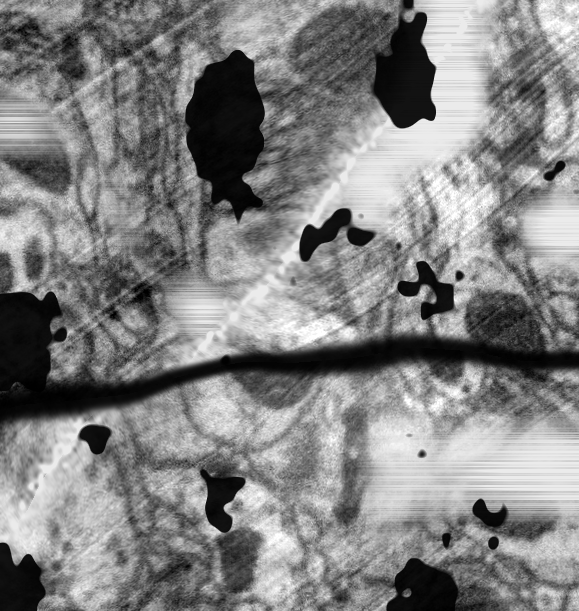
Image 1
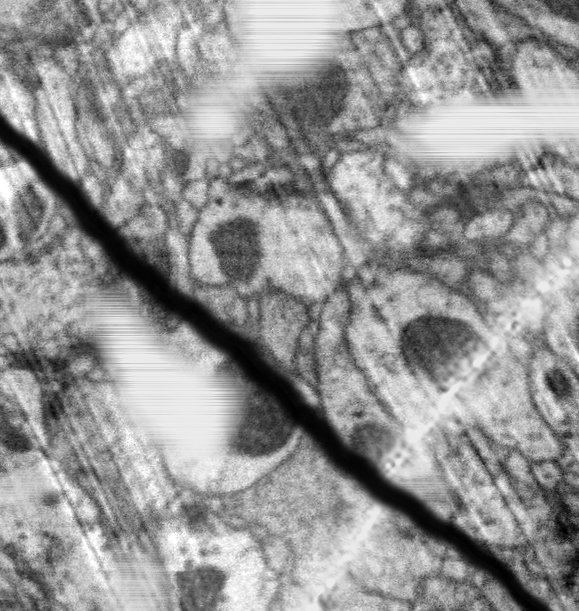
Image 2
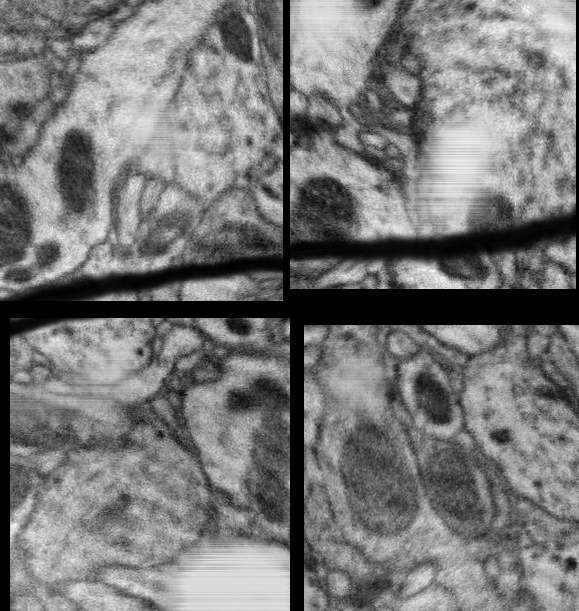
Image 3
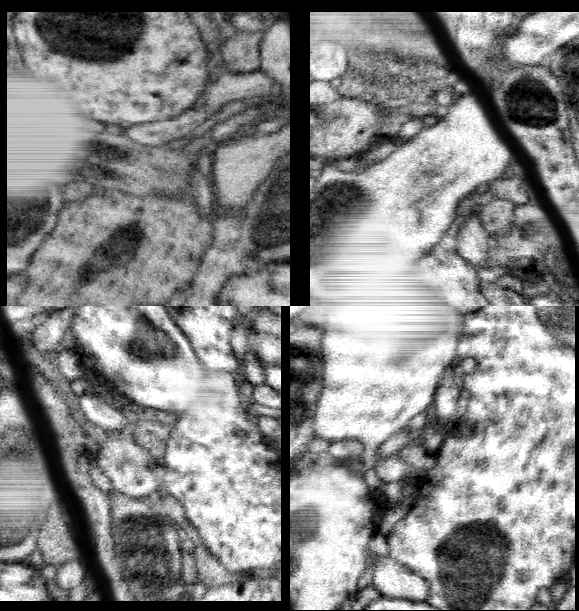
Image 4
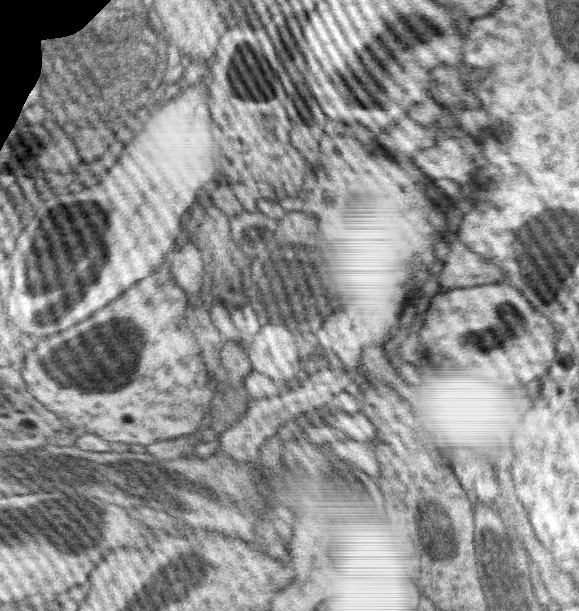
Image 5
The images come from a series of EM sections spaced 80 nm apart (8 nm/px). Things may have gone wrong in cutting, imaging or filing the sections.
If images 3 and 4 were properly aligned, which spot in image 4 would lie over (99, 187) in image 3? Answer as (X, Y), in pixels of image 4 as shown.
(439, 195)

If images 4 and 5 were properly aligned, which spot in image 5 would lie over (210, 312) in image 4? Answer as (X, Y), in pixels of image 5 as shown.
(578, 293)

